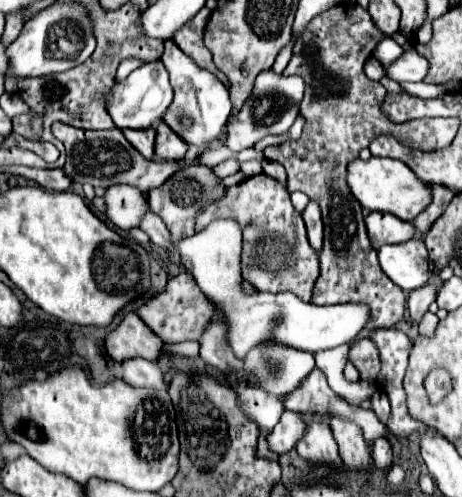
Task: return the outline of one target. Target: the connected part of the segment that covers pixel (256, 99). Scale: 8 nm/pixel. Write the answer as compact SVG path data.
M272 70L262 72L256 78L252 96L246 100L246 104L242 106L236 122L232 120L228 124L228 140L226 146L234 152L244 150L248 146L254 146L260 138L268 136L268 134L284 134L294 118L298 116L298 104L302 100L304 94L304 80L298 76L282 76L282 74L274 74Z

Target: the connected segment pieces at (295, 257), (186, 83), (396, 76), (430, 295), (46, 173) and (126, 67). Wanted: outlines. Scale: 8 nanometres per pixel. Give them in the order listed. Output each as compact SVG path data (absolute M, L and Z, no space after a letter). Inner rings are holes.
M266 174L250 176L248 180L230 186L218 202L210 204L204 214L196 218L196 232L204 230L210 222L230 218L236 220L244 234L242 244L242 278L256 290L284 292L290 290L304 302L310 302L312 286L318 278L318 254L308 244L302 216L294 210L290 194L282 184Z
M166 40L164 46L166 50L162 54L162 64L166 66L170 74L170 82L174 86L174 102L166 110L162 120L168 126L172 126L172 130L180 134L180 138L190 146L208 146L208 142L212 142L220 134L222 126L228 120L228 114L232 108L228 90L212 72L198 68L192 62L192 58L188 58L172 40Z
M416 50L404 52L396 62L386 66L386 76L394 82L420 82L428 72L428 60Z
M426 282L424 288L416 288L416 290L410 292L410 296L408 296L408 310L410 310L410 316L412 316L414 322L420 322L422 314L436 300L438 284L440 282Z
M6 166L6 172L14 172L18 176L24 176L28 180L34 180L46 190L58 190L64 192L70 188L70 178L62 168L54 170L42 170L42 168L28 168L28 166Z
M128 58L123 60L119 64L117 72L116 72L116 76L115 76L116 82L121 82L130 74L130 72L139 68L145 63L146 62L136 58Z

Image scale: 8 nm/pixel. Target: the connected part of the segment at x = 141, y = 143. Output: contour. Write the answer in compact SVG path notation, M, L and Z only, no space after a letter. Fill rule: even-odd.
M154 128L150 130L124 130L128 142L148 160L154 160Z

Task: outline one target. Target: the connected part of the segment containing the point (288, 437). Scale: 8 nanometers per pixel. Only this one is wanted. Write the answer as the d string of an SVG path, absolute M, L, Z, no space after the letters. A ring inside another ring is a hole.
M284 412L280 422L274 426L274 430L266 438L268 440L268 448L274 454L278 454L278 456L288 454L296 446L296 442L302 438L304 426L306 424L304 424L304 420L298 414Z

